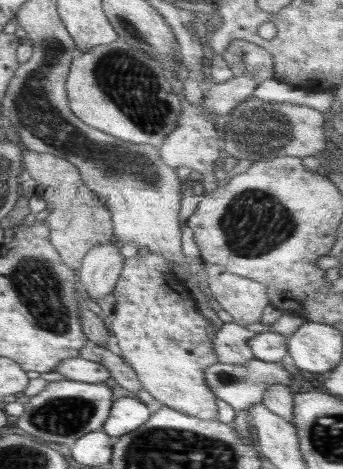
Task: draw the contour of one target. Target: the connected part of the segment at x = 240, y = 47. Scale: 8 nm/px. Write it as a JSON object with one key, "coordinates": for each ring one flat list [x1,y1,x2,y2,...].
{"coordinates":[[233,40,224,55,233,76,251,74,259,85,275,74,273,56,254,43]]}

